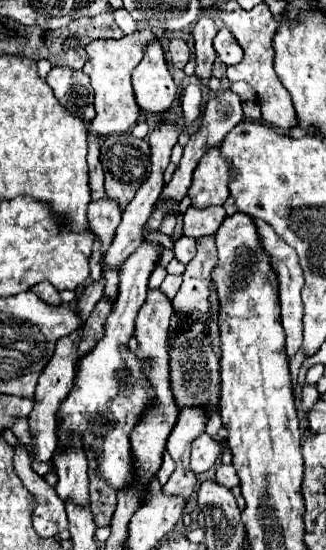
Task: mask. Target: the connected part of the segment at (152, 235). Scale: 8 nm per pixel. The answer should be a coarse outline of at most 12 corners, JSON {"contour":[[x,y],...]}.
{"contour":[[143,227],[143,236],[164,247],[172,249],[172,241],[162,232],[148,231]]}

